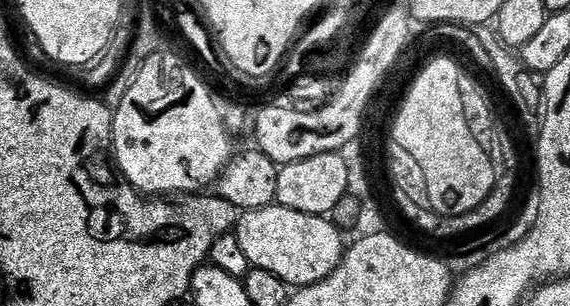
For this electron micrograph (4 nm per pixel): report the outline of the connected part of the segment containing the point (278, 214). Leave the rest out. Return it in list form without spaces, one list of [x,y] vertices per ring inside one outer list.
[[[277,205],[245,212],[237,220],[236,236],[251,268],[266,270],[294,289],[324,281],[344,254],[344,236],[329,218]]]

